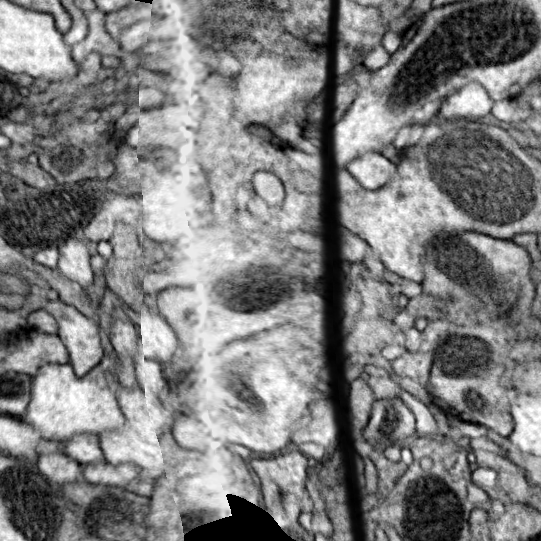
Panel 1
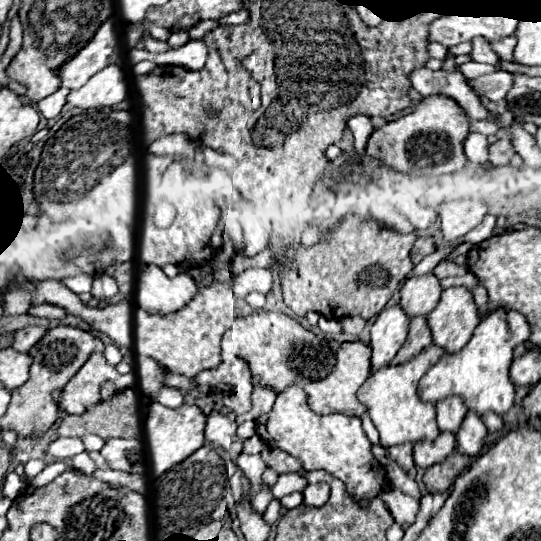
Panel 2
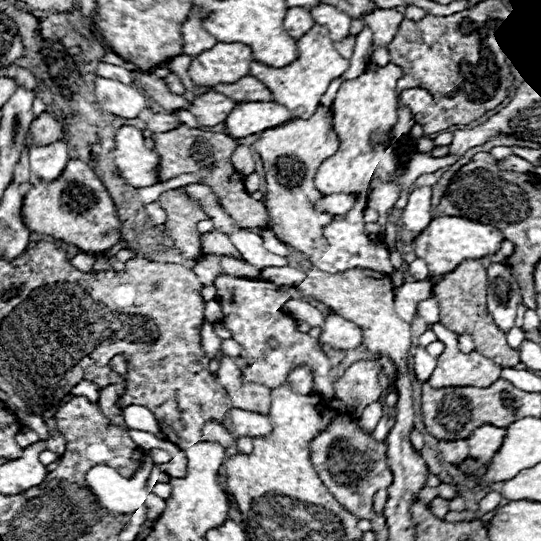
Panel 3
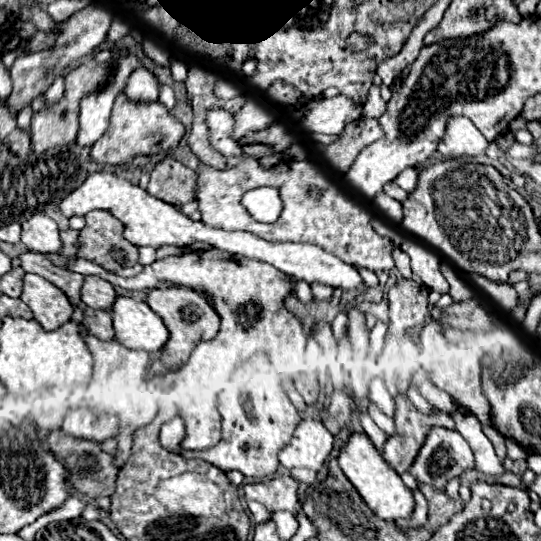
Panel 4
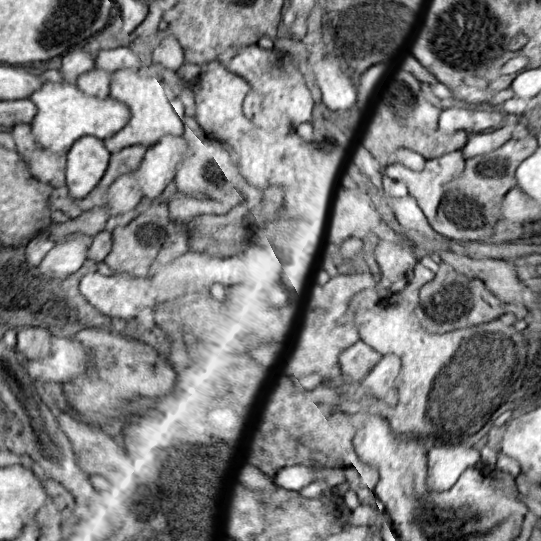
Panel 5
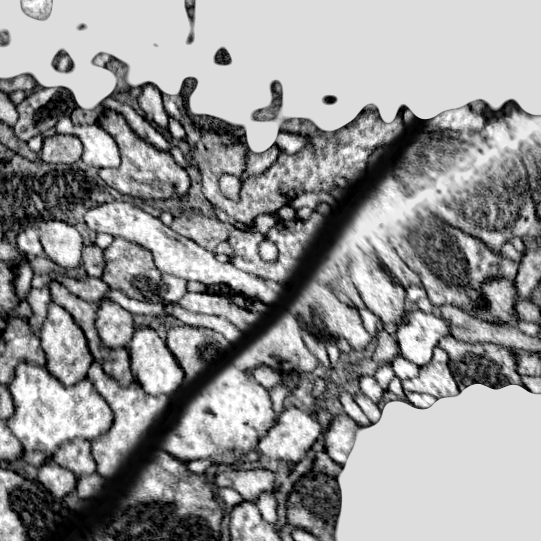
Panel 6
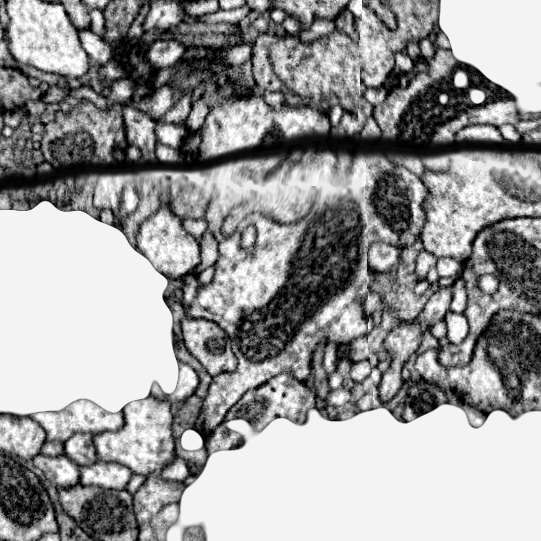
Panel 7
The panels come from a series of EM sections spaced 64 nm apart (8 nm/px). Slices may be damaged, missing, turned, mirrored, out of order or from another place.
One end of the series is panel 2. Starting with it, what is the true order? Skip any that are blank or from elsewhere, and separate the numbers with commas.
2, 3, 5, 6, 4, 1, 7

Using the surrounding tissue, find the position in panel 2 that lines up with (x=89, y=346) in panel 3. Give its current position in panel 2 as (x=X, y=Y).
(x=280, y=77)

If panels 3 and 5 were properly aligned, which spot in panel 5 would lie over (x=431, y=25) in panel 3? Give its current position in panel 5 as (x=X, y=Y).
(x=193, y=6)

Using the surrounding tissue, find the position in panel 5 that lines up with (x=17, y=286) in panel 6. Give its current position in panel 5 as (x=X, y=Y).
(x=38, y=208)

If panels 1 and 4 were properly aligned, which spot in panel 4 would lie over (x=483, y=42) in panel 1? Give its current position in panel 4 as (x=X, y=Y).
(x=468, y=77)

